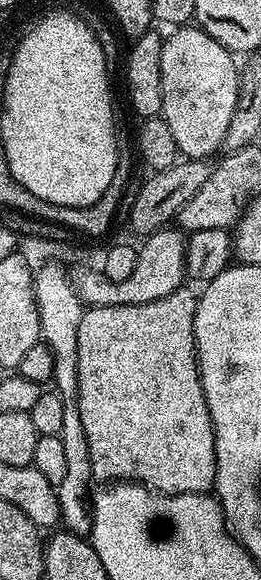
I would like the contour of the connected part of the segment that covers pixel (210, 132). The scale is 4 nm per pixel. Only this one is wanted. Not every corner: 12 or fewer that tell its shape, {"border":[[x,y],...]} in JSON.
{"border":[[194,24],[163,38],[161,116],[184,159],[224,149],[236,55]]}

